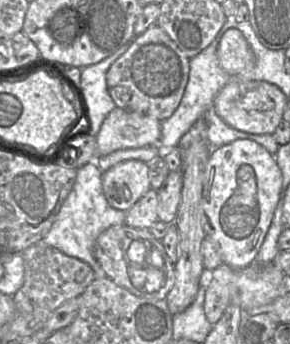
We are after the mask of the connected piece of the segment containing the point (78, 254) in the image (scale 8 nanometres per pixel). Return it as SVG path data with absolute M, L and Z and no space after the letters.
M94 160L77 170L73 188L63 202L51 229L43 239L34 244L54 247L68 256L86 262L94 270L95 278L104 276L94 257L98 236L112 226L123 225L126 219L125 211L115 209L107 202L102 188L102 174Z

